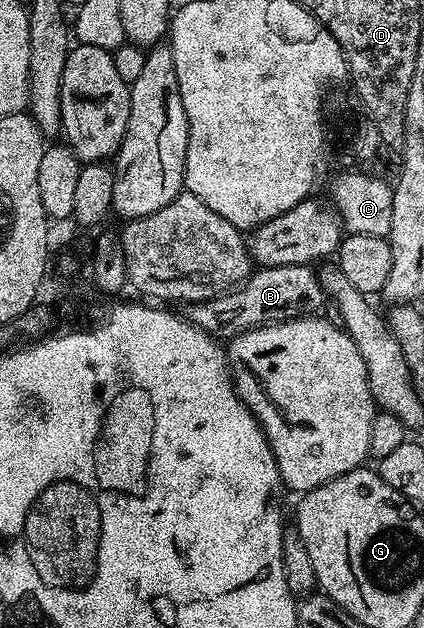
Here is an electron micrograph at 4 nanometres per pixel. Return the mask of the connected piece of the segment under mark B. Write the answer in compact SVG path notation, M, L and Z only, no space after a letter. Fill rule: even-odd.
M280 265L255 270L241 287L203 303L191 303L188 318L200 329L222 341L243 335L253 327L267 323L285 323L288 319L310 317L323 306L324 292L315 268L310 265Z

